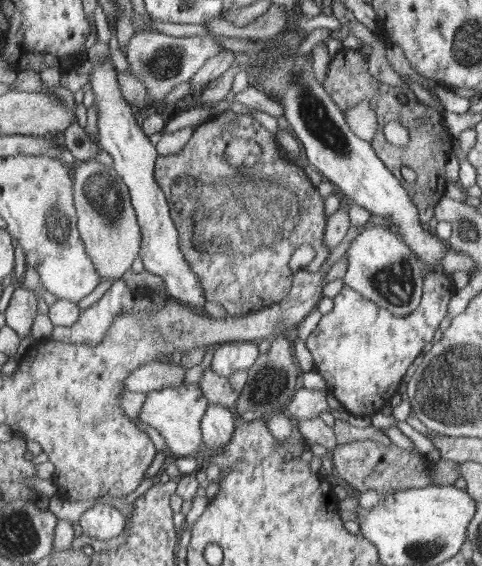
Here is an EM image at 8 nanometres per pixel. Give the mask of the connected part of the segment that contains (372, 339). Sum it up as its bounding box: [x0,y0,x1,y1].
[305,271,457,415]

